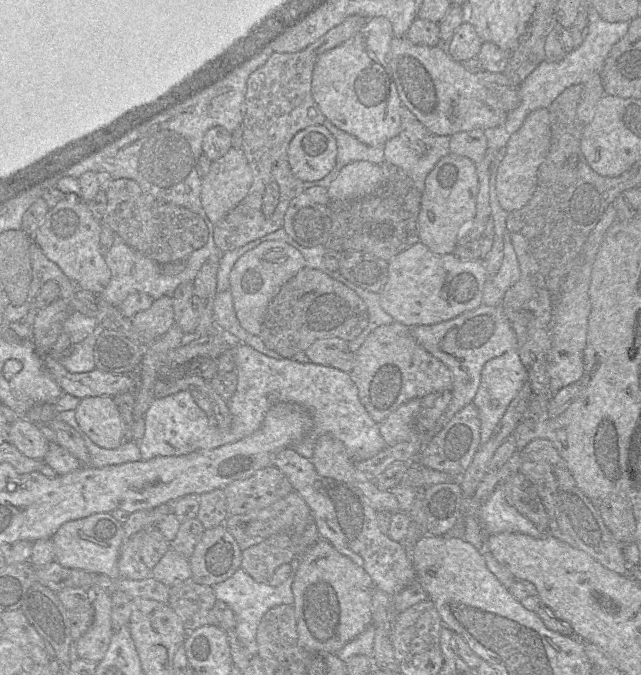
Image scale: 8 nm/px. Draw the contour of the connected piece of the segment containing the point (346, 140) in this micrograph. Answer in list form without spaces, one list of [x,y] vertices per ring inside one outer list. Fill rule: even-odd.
[[[325,119],[323,126],[334,136],[337,143],[337,156],[334,168],[323,179],[313,182],[304,182],[305,189],[312,186],[321,186],[326,189],[336,179],[340,170],[347,164],[356,161],[367,161],[381,165],[384,160],[383,147],[371,147],[363,144],[352,135],[340,130],[328,119]]]

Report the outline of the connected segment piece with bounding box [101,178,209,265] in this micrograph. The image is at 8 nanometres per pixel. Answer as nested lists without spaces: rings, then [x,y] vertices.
[[[126,178],[113,180],[106,190],[106,196],[107,206],[101,223],[108,225],[131,248],[160,265],[185,261],[192,252],[202,248],[208,240],[208,228],[200,215],[185,207],[157,200],[134,180]]]

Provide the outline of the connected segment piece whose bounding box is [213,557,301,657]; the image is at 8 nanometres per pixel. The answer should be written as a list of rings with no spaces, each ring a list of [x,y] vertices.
[[[301,557],[294,558],[290,562],[292,572],[289,577],[278,586],[271,586],[268,583],[260,583],[255,581],[242,567],[240,567],[227,580],[213,586],[216,598],[224,601],[234,612],[236,619],[236,626],[234,628],[235,633],[250,657],[258,654],[256,634],[257,627],[263,615],[272,607],[282,604],[293,605],[294,596],[292,584],[300,563]]]

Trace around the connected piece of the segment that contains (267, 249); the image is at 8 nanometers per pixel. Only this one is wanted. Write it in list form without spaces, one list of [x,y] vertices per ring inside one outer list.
[[[279,240],[265,241],[244,253],[230,273],[230,288],[234,310],[241,326],[259,335],[269,303],[280,289],[306,266],[302,254],[293,246]]]

